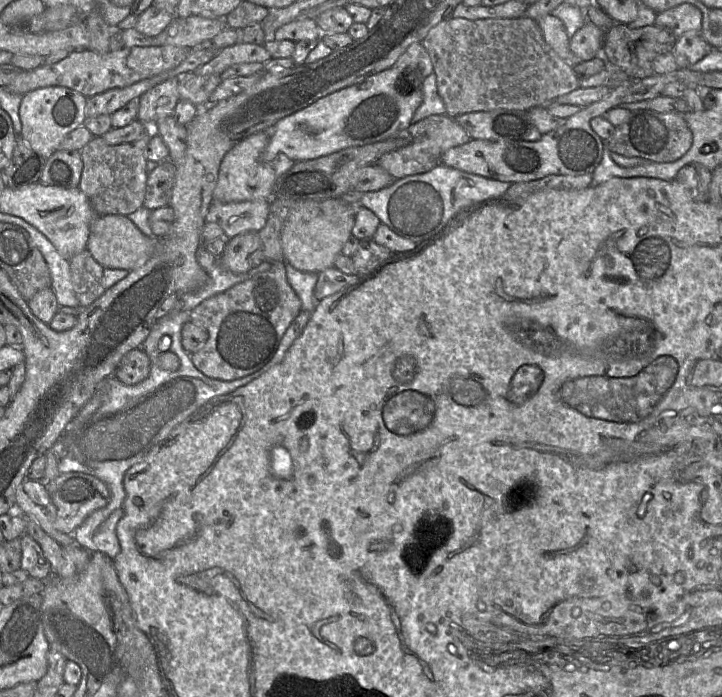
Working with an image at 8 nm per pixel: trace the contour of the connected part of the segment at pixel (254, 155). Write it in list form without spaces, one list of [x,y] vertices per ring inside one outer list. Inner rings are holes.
[[[269,131],[257,132],[240,141],[226,153],[220,165],[213,200],[223,203],[268,201],[271,204],[275,181],[287,172],[295,162],[283,154],[278,155],[271,162],[263,161],[262,156],[270,137]]]

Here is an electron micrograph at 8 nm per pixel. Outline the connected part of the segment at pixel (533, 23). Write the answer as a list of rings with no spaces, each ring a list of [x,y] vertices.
[[[449,16],[428,32],[422,44],[433,64],[437,92],[443,100],[446,114],[452,118],[468,112],[497,109],[528,111],[580,87],[573,66],[547,44],[537,21],[531,18],[469,20]]]

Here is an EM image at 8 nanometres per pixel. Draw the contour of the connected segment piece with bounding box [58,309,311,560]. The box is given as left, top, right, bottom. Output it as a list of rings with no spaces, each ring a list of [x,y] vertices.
[[[301,309],[269,363],[248,376],[231,381],[218,380],[202,374],[191,360],[192,353],[183,348],[181,330],[185,323],[190,322],[190,311],[172,311],[158,320],[141,348],[149,356],[146,350],[148,339],[165,336],[160,351],[175,354],[180,362],[179,368],[170,371],[152,365],[149,376],[136,385],[125,385],[116,376],[108,377],[98,385],[93,395],[100,394],[103,390],[107,391],[107,399],[102,402],[96,413],[81,425],[73,425],[74,420],[68,425],[68,429],[73,426],[73,432],[68,436],[67,453],[58,465],[60,473],[82,472],[95,476],[107,485],[111,495],[104,508],[90,514],[72,533],[77,544],[89,552],[102,552],[112,560],[115,559],[120,552],[116,529],[123,515],[123,479],[126,471],[142,461],[156,445],[167,439],[185,419],[210,400],[235,391],[280,364],[294,341],[303,333],[310,315],[311,313]]]

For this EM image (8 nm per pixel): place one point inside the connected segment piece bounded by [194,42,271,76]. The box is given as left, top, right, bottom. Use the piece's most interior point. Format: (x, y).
(241, 52)

